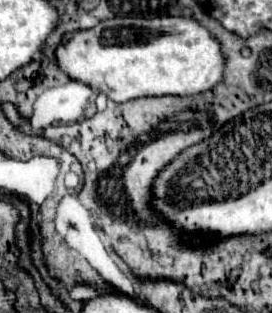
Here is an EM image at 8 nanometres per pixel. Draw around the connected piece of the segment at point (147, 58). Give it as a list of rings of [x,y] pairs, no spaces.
[[[111,18],[101,20],[91,30],[67,34],[67,42],[57,48],[59,68],[71,78],[97,88],[115,102],[127,102],[143,96],[197,96],[221,84],[225,78],[225,54],[221,42],[195,18]]]

